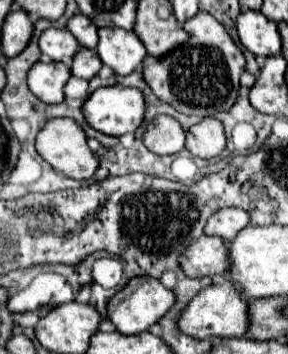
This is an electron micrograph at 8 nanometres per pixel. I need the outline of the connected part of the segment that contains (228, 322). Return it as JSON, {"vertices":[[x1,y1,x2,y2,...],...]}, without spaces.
{"vertices":[[223,282,223,284,211,284,209,288,201,290,189,306,183,310,179,318,179,328,187,336,193,338,215,338,215,336,225,336,225,338,245,338,249,336,249,302,241,298,239,286,233,282]]}

